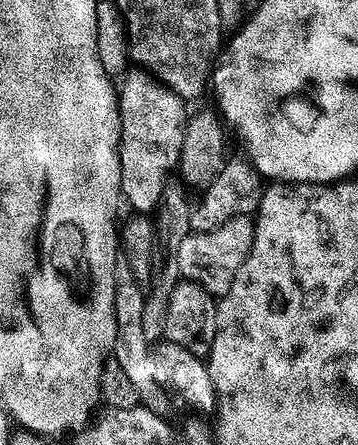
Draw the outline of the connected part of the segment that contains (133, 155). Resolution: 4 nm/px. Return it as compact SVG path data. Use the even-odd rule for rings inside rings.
M133 69L133 72L119 83L117 96L117 118L119 120L119 134L115 139L115 148L119 172L119 195L133 206L137 213L153 213L165 192L165 184L170 182L177 162L183 149L183 133L187 122L186 100L177 92L154 81L153 77L144 70Z

